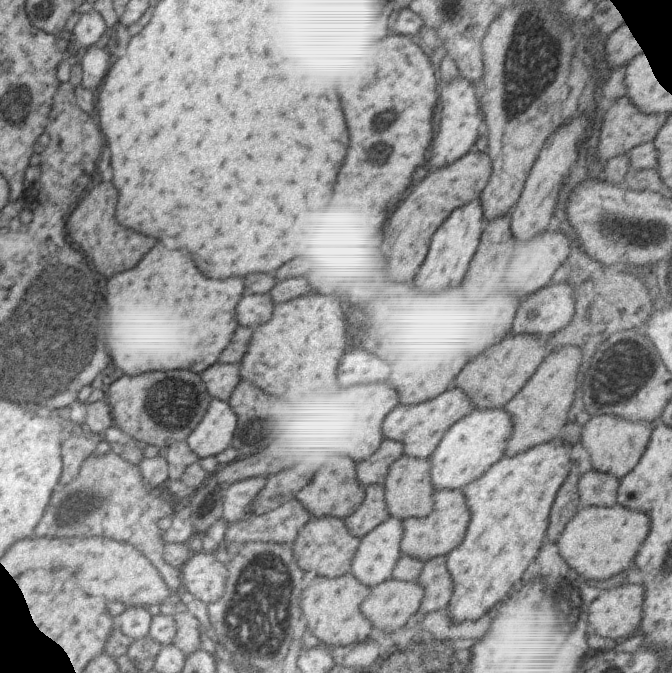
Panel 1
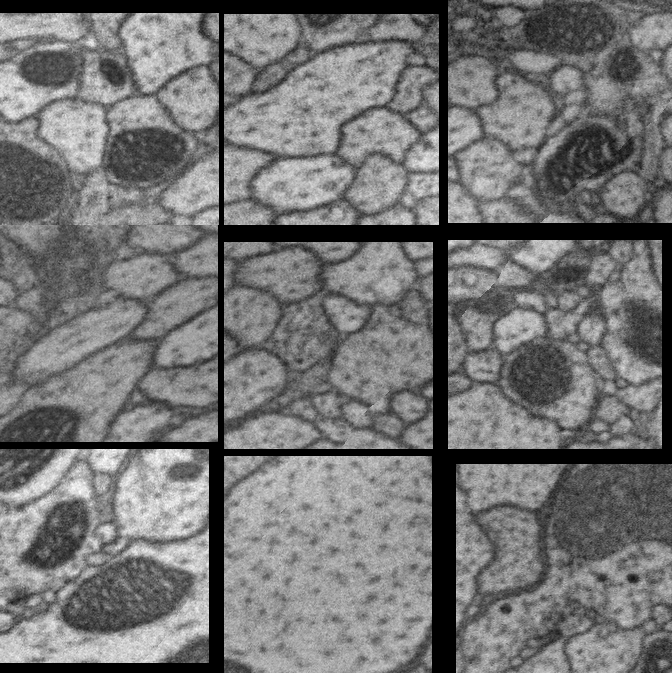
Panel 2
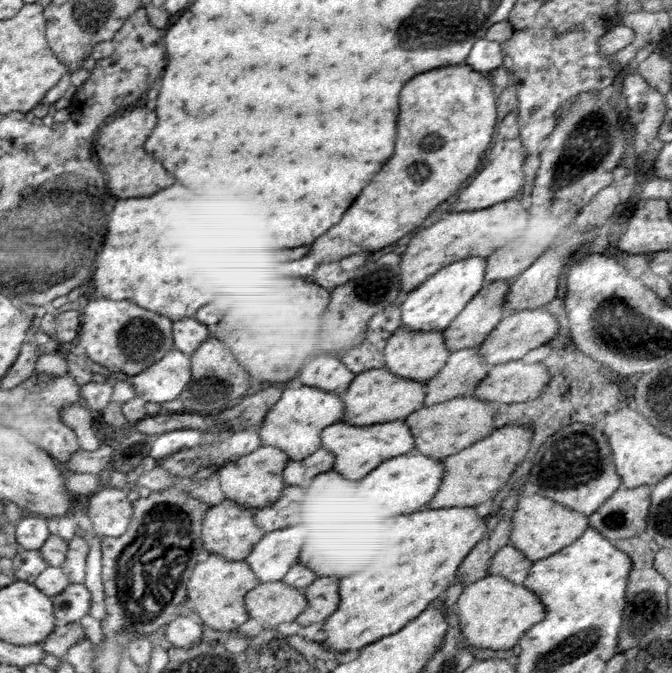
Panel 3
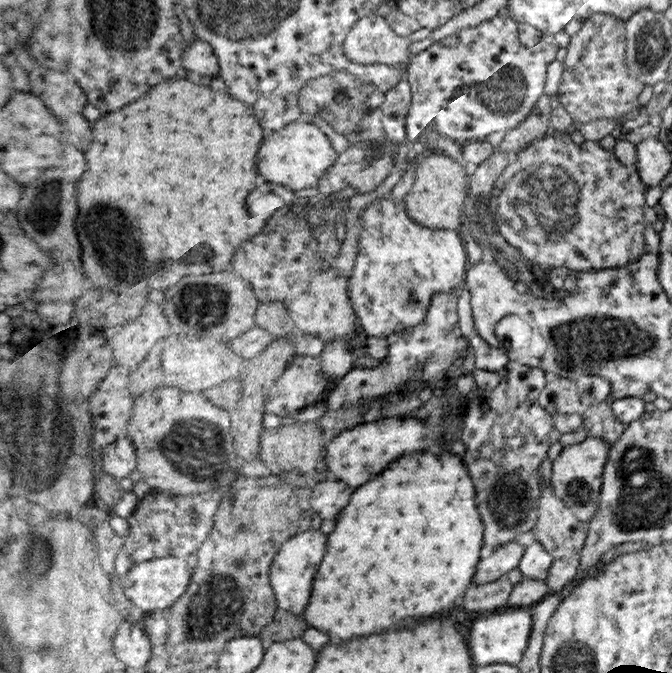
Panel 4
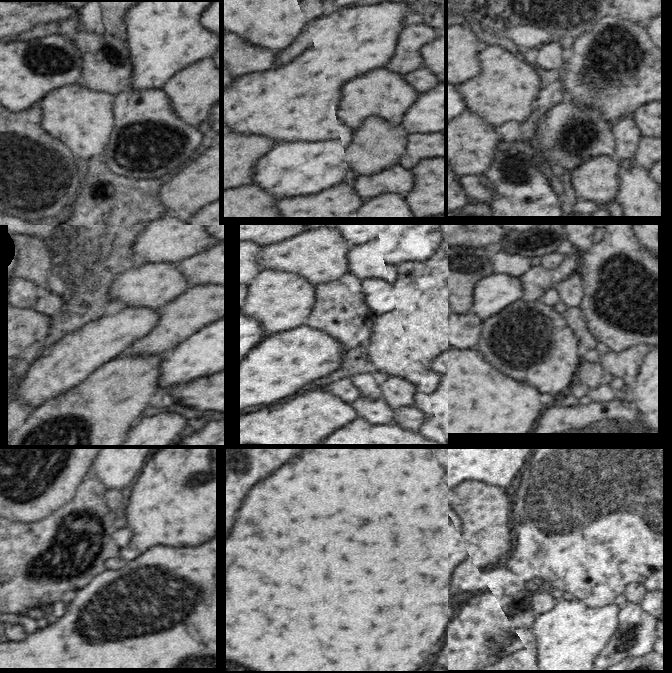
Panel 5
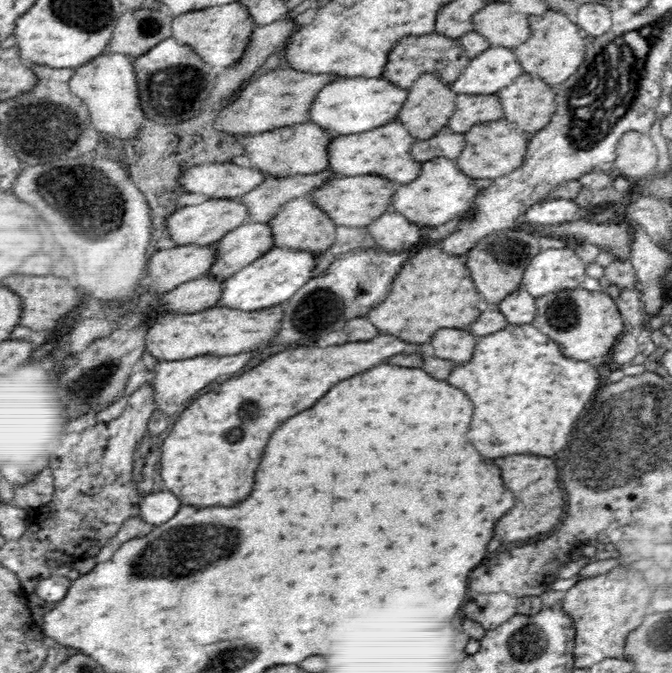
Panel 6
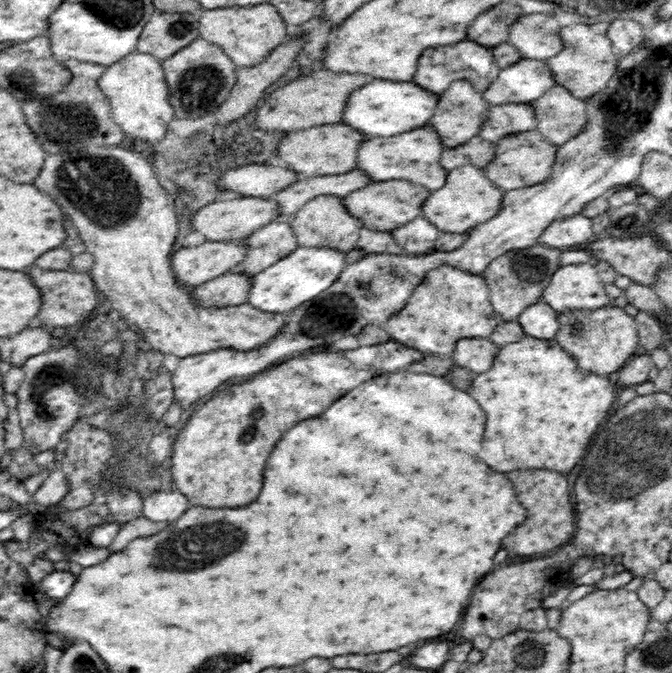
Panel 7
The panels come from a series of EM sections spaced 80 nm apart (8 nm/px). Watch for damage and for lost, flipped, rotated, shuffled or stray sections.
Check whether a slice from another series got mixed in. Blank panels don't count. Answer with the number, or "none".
4

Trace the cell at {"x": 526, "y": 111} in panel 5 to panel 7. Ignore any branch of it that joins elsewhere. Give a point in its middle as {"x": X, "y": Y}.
{"x": 587, "y": 64}

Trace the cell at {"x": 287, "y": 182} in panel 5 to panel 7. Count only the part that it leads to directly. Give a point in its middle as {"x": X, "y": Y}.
{"x": 384, "y": 109}

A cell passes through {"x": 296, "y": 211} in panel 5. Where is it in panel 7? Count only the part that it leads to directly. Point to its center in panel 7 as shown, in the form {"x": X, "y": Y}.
{"x": 417, "y": 156}

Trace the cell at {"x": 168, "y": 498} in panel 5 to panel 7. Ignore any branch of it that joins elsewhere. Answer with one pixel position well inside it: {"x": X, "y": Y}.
{"x": 213, "y": 465}

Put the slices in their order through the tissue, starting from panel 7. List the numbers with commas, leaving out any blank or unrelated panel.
7, 6, 3, 1, 2, 5

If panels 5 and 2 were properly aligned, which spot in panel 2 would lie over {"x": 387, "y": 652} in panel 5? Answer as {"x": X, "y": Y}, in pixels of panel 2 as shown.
{"x": 371, "y": 644}

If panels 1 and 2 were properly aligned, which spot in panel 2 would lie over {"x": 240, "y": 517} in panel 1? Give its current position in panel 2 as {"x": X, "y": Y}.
{"x": 555, "y": 244}

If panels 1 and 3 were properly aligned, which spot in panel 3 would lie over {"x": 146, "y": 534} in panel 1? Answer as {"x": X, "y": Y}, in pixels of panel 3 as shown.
{"x": 74, "y": 455}

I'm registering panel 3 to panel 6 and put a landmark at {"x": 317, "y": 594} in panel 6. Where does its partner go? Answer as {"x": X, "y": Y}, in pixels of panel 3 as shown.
{"x": 308, "y": 8}

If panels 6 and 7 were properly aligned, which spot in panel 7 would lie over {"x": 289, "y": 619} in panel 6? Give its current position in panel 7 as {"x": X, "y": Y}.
{"x": 289, "y": 621}

